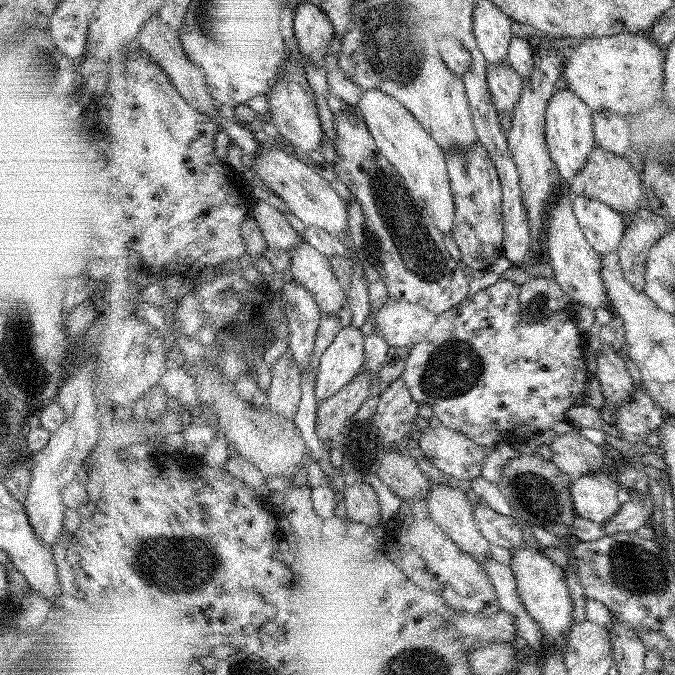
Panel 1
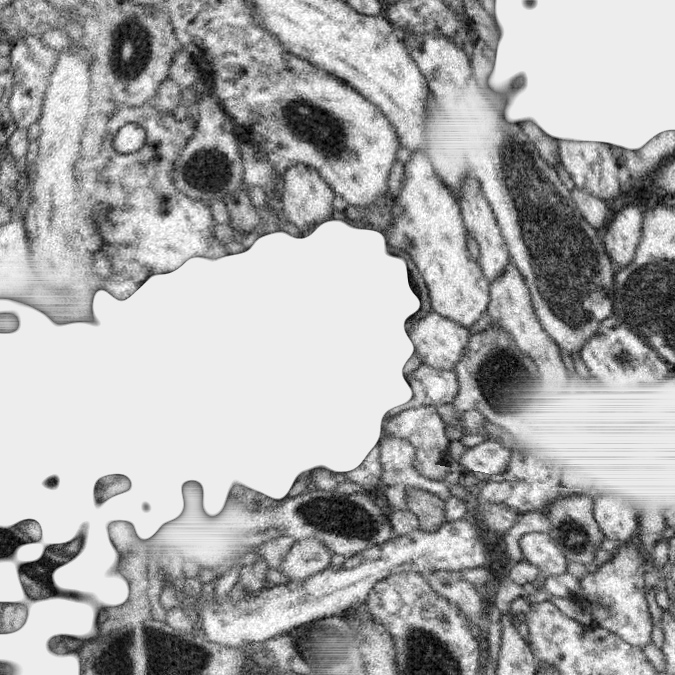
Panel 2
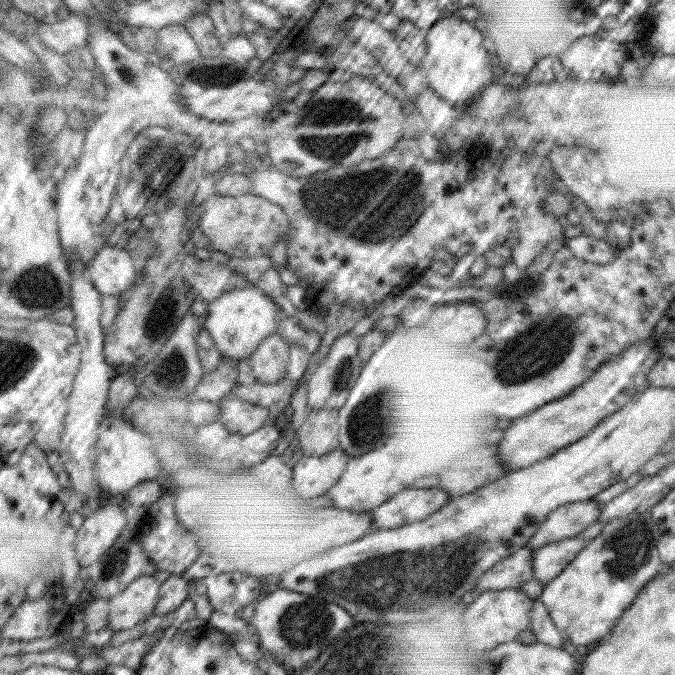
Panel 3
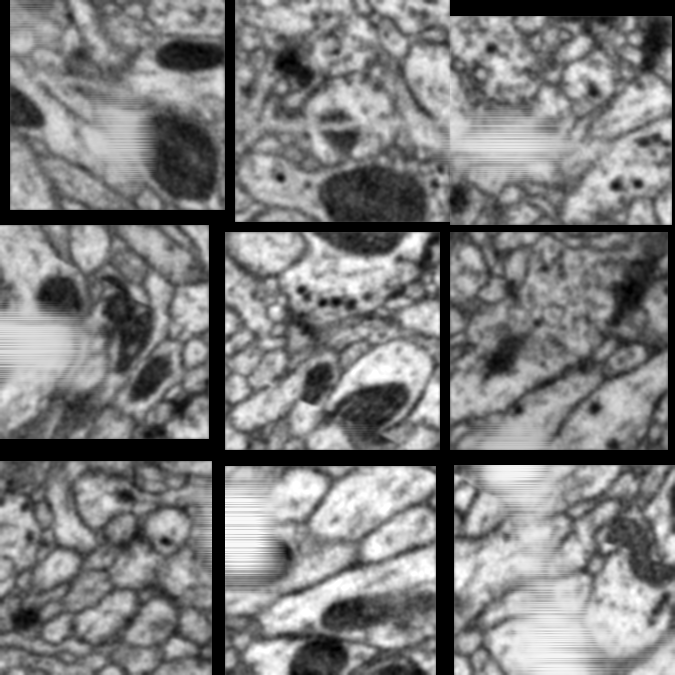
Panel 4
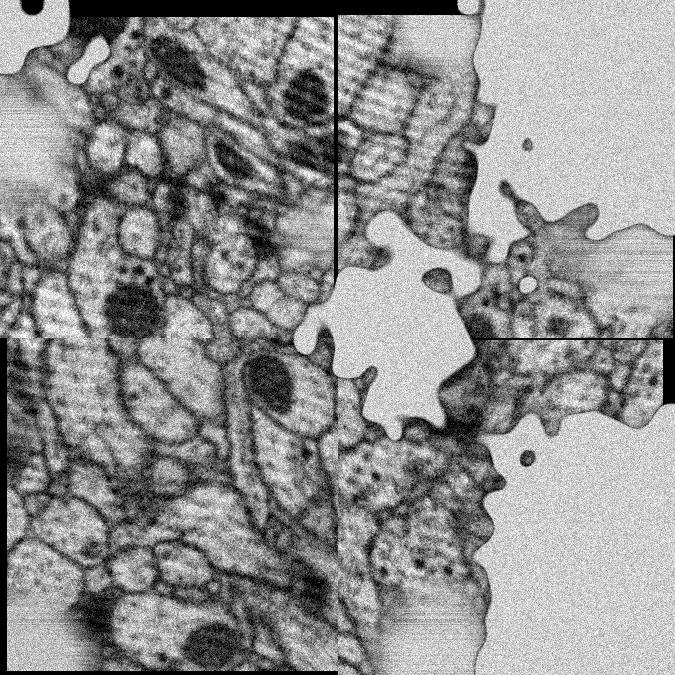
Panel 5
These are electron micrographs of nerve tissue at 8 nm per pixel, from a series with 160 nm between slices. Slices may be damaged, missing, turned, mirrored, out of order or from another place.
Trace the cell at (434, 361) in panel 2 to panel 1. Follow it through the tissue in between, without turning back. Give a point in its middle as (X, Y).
(406, 325)

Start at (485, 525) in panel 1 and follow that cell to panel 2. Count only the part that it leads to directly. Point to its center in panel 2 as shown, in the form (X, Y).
(541, 549)

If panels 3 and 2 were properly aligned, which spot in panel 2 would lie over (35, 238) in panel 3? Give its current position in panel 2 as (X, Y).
(261, 658)

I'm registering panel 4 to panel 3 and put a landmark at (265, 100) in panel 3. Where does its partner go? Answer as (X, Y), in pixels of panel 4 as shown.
(271, 87)

